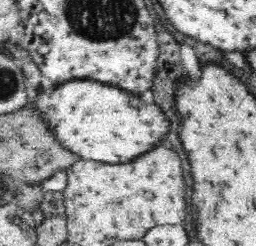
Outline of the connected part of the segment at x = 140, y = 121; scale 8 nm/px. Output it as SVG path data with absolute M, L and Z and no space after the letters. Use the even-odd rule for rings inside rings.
M78 80L51 87L46 85L37 95L36 108L45 113L50 119L50 124L54 127L54 132L61 137L62 144L70 147L72 151L78 151L82 159L94 159L94 161L104 161L104 163L130 163L134 157L140 157L148 151L152 151L156 145L162 143L162 139L170 133L170 119L162 113L162 107L150 105L144 107L140 105L140 99L130 95L118 86L106 85L90 80Z

